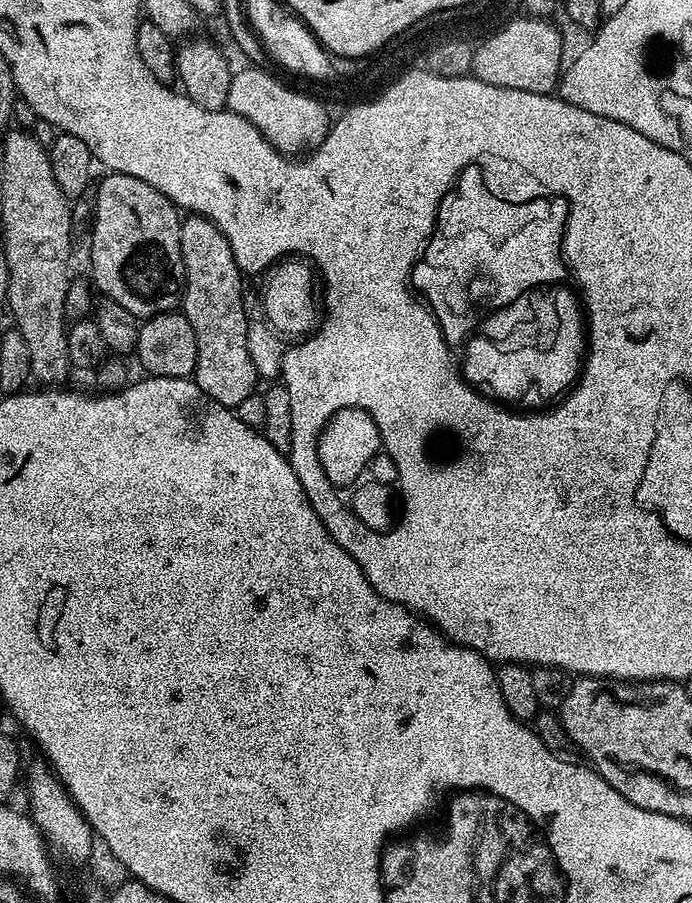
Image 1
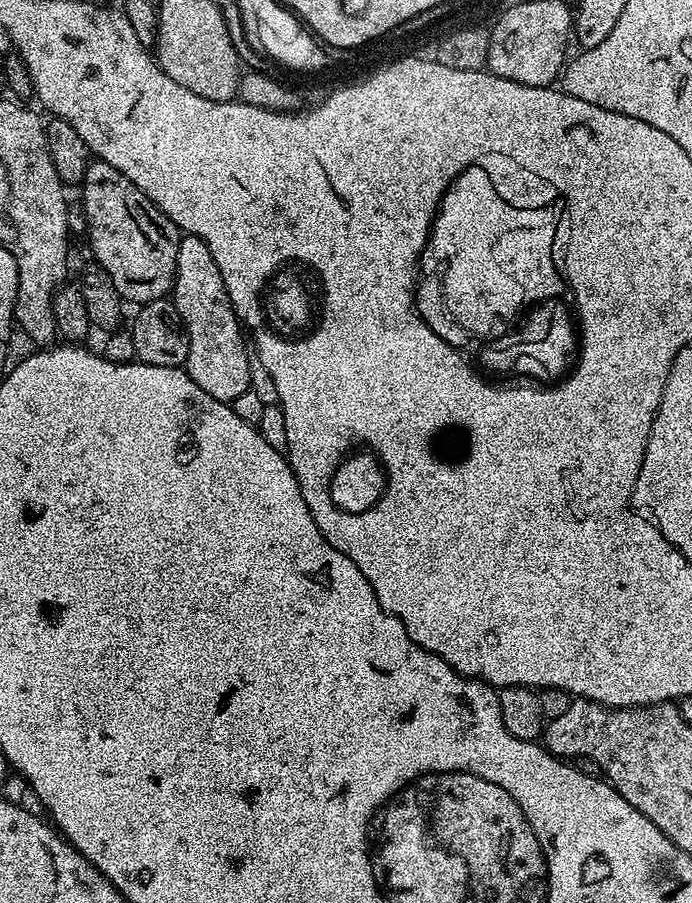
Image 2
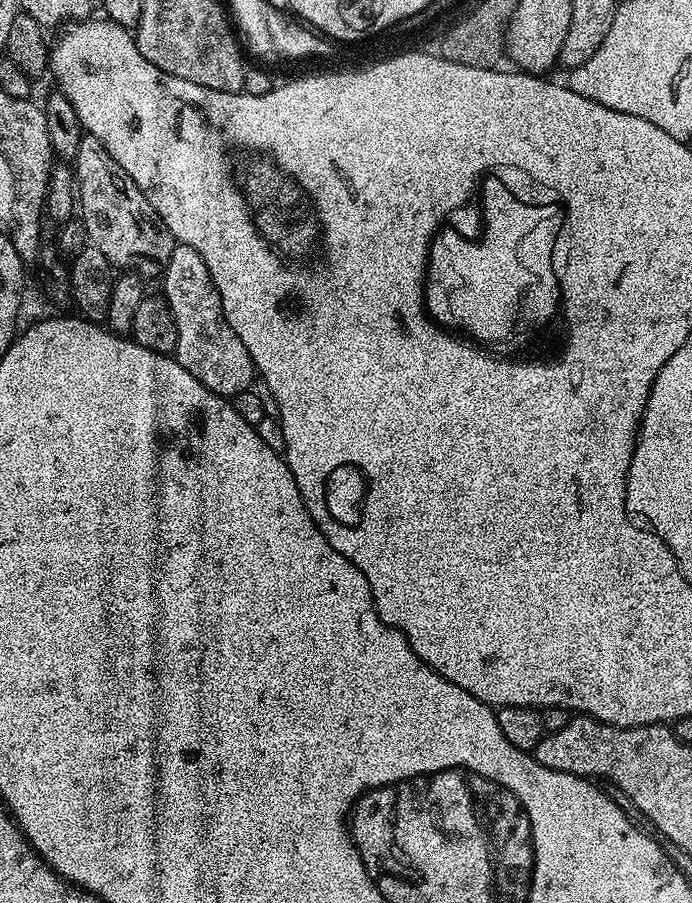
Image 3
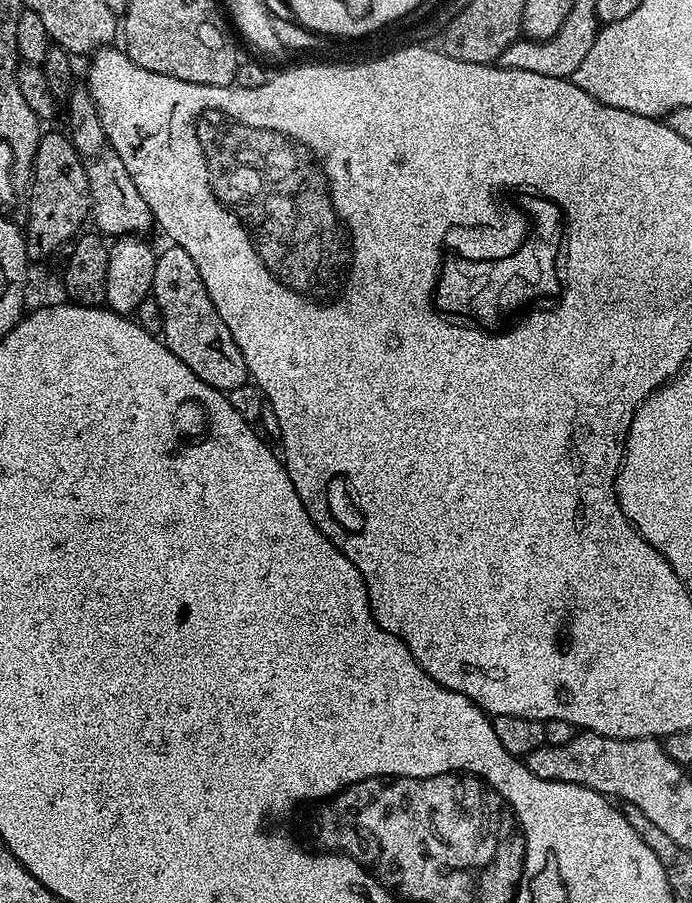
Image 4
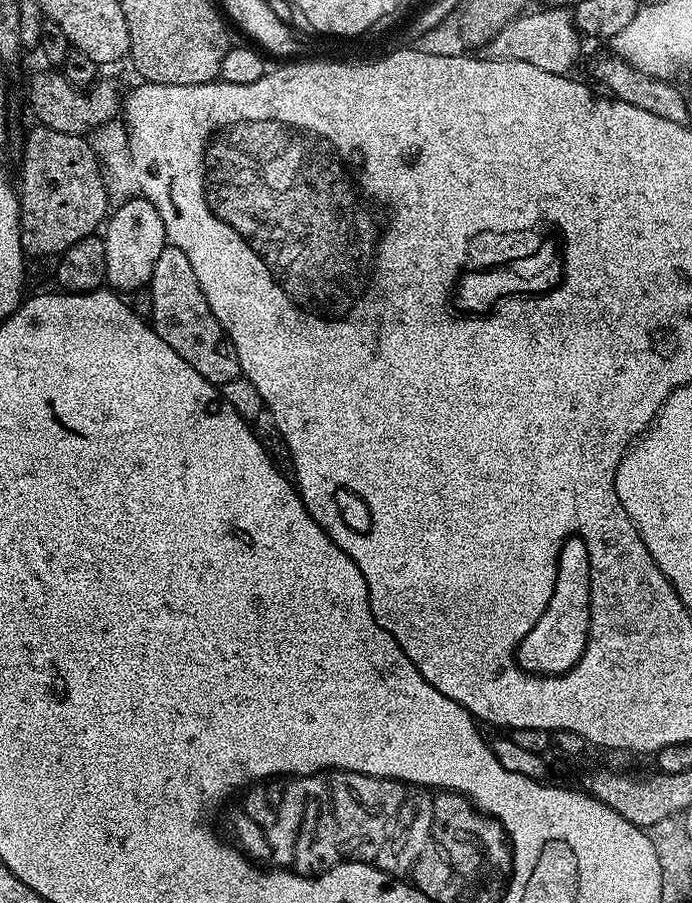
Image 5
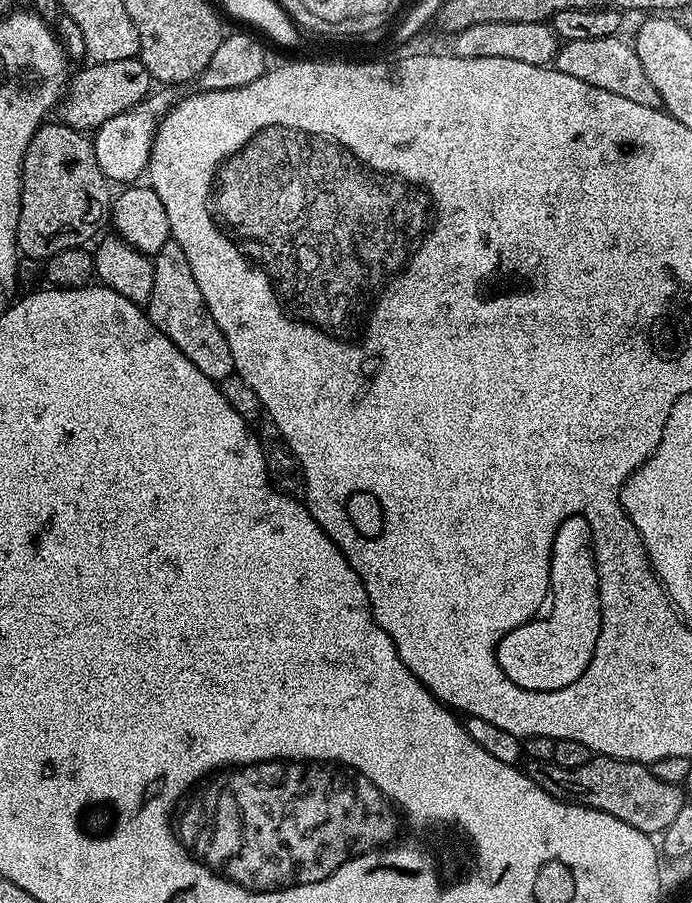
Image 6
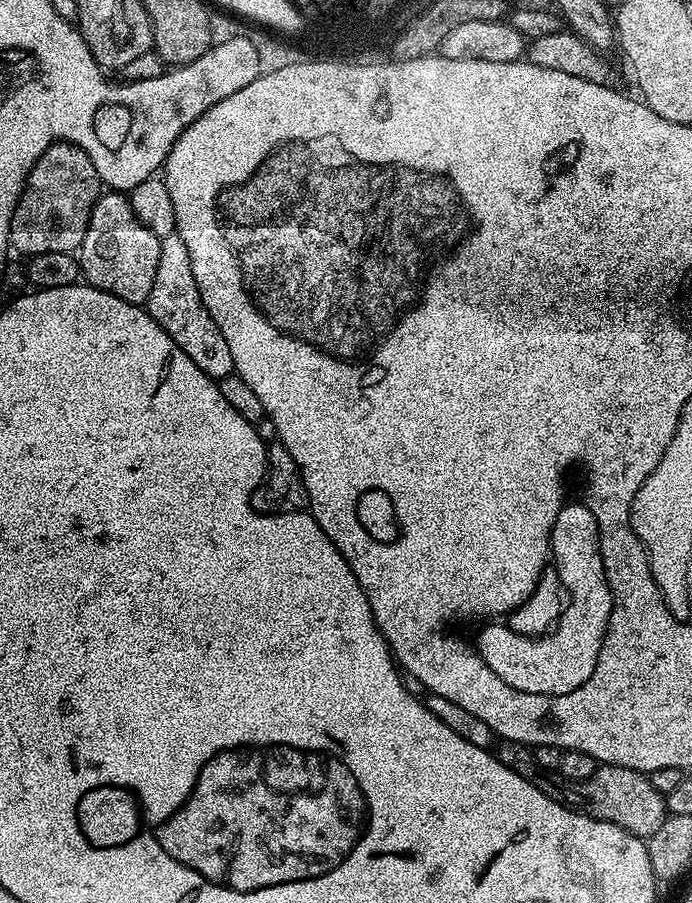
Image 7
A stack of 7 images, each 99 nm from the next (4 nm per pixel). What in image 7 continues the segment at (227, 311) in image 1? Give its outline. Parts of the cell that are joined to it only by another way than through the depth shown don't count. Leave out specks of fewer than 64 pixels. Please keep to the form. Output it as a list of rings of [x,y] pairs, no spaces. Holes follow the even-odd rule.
[[[178,235],[160,237],[158,274],[154,274],[154,290],[150,290],[146,311],[156,327],[166,330],[166,334],[174,338],[176,345],[183,350],[186,358],[190,358],[190,362],[194,362],[194,366],[198,366],[198,370],[217,382],[224,376],[233,375],[234,358],[230,358],[230,346],[226,346],[222,330],[218,330],[214,318],[202,302],[194,282],[194,270],[190,266],[190,253],[186,251],[186,242],[182,242]]]

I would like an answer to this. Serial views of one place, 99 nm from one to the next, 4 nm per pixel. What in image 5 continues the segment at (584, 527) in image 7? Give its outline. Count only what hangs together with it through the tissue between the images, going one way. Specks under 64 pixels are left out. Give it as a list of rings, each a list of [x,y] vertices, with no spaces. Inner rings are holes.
[[[572,536],[562,546],[556,559],[556,582],[552,585],[552,597],[534,630],[522,638],[516,648],[516,662],[523,672],[532,672],[536,676],[561,676],[568,672],[582,658],[588,641],[590,630],[590,594],[592,593],[592,579],[590,578],[590,558],[586,550],[586,542],[581,536]]]

